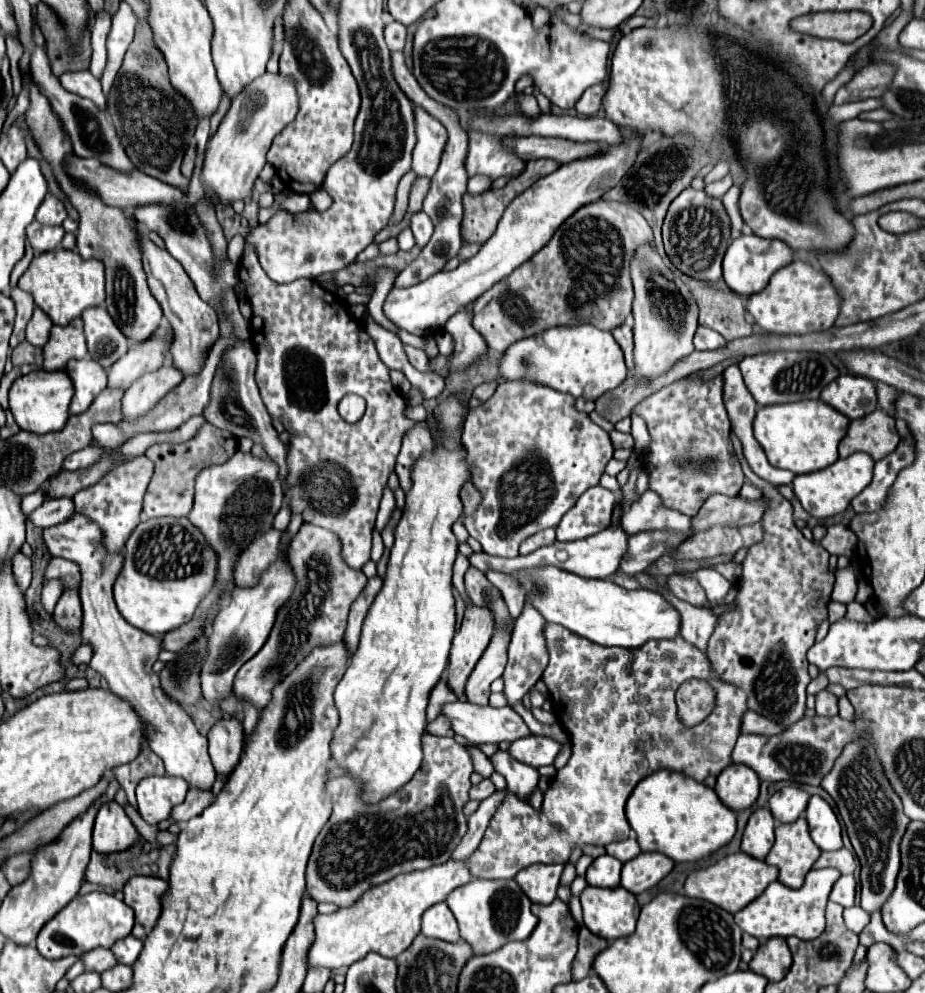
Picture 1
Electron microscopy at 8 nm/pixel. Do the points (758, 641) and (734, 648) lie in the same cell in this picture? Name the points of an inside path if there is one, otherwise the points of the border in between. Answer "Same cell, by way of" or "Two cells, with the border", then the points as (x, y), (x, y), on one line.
Same cell, by way of (746, 637)

